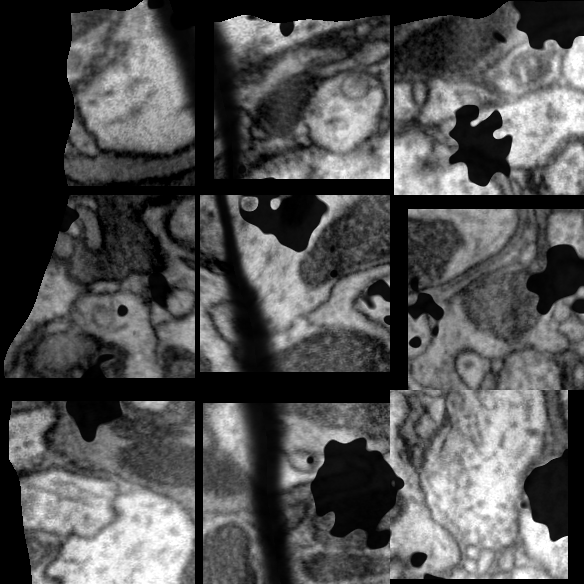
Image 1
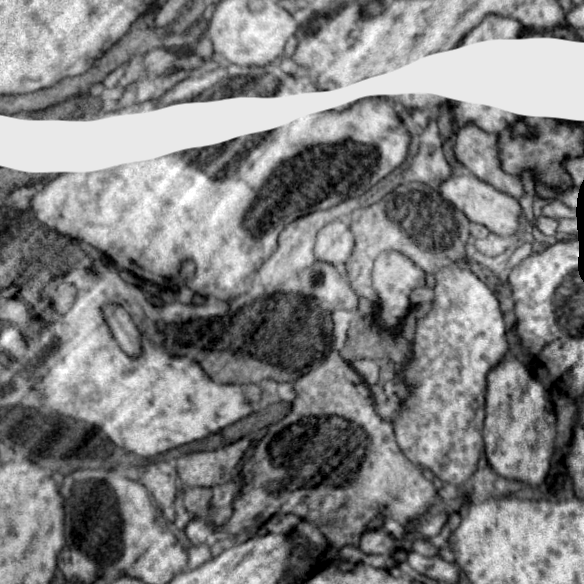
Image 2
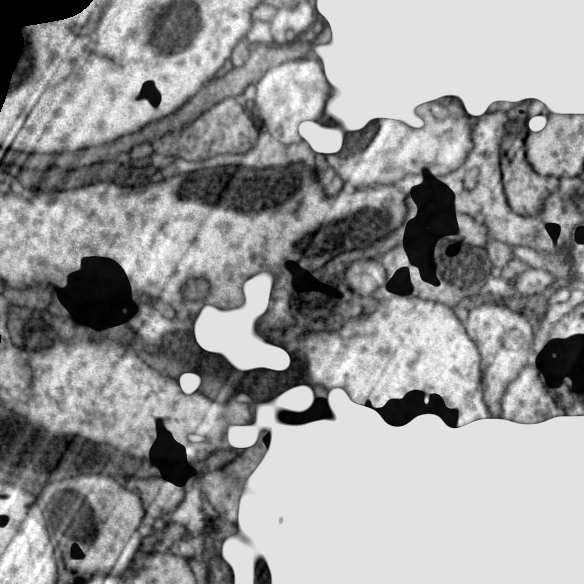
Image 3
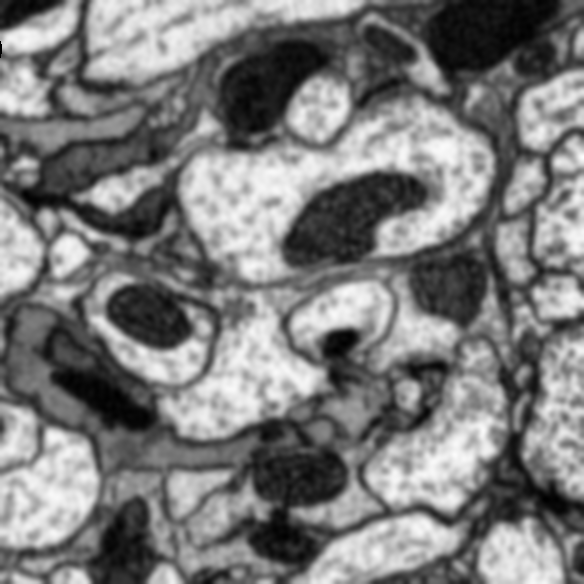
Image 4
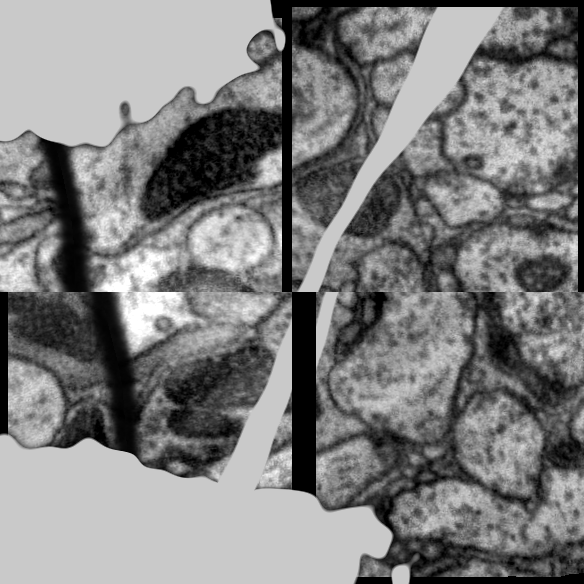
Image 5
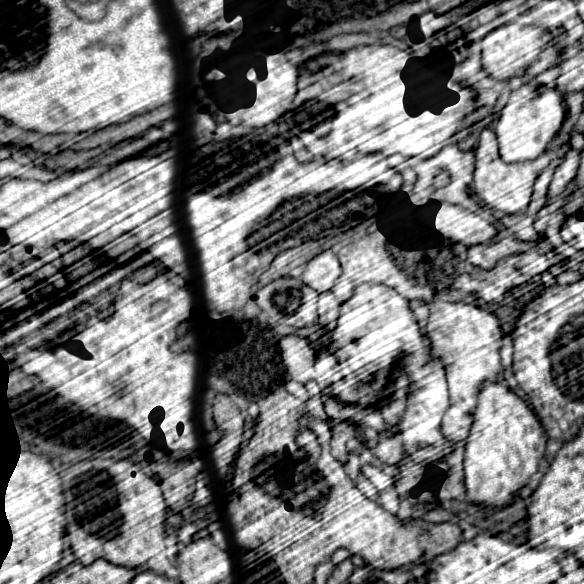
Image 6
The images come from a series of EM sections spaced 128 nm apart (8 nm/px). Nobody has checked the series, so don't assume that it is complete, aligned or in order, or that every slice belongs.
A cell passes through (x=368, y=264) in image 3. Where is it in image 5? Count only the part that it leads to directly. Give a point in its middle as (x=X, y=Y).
(x=233, y=239)

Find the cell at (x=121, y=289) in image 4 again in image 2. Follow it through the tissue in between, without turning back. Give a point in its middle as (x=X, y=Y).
(x=126, y=333)

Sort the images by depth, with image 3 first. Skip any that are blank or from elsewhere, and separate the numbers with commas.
3, 6, 2, 1, 5, 4

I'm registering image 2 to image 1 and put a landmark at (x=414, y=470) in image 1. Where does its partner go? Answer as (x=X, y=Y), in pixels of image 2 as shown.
(x=374, y=400)

